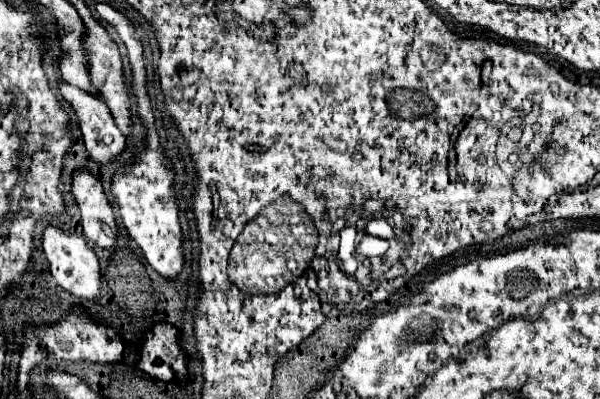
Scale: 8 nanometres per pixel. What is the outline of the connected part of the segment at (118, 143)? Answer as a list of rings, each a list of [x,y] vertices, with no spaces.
[[[59,78],[59,92],[61,96],[65,98],[65,102],[75,110],[77,114],[77,120],[79,120],[79,128],[81,128],[81,134],[83,134],[83,142],[85,142],[85,148],[89,152],[89,156],[99,162],[99,164],[105,164],[109,162],[113,156],[121,154],[121,150],[125,148],[125,136],[121,134],[121,130],[115,126],[113,118],[111,118],[111,112],[107,110],[107,104],[93,98],[89,92],[65,82]]]

